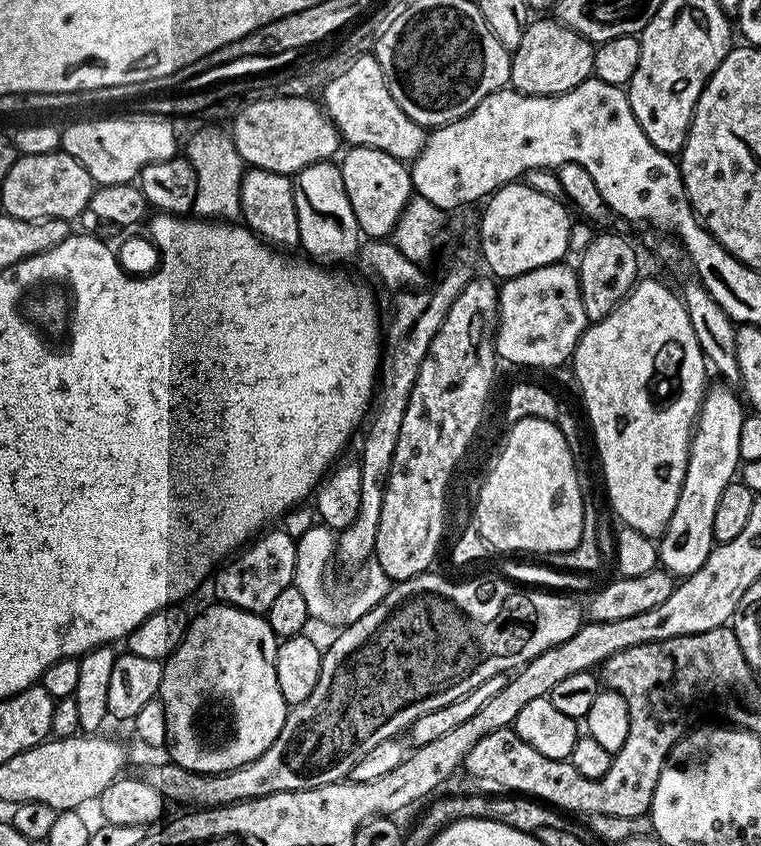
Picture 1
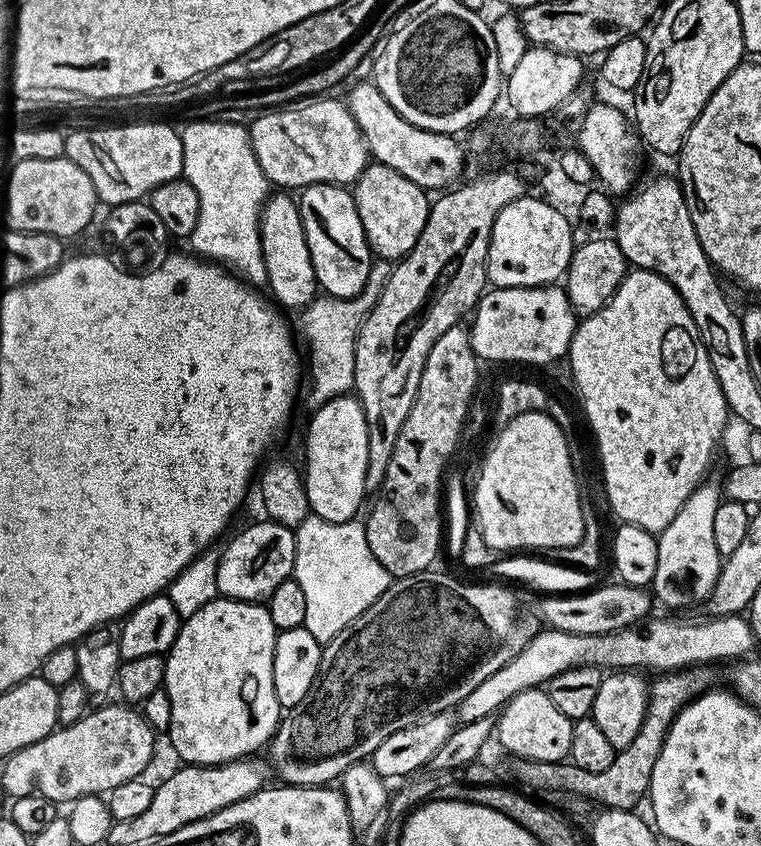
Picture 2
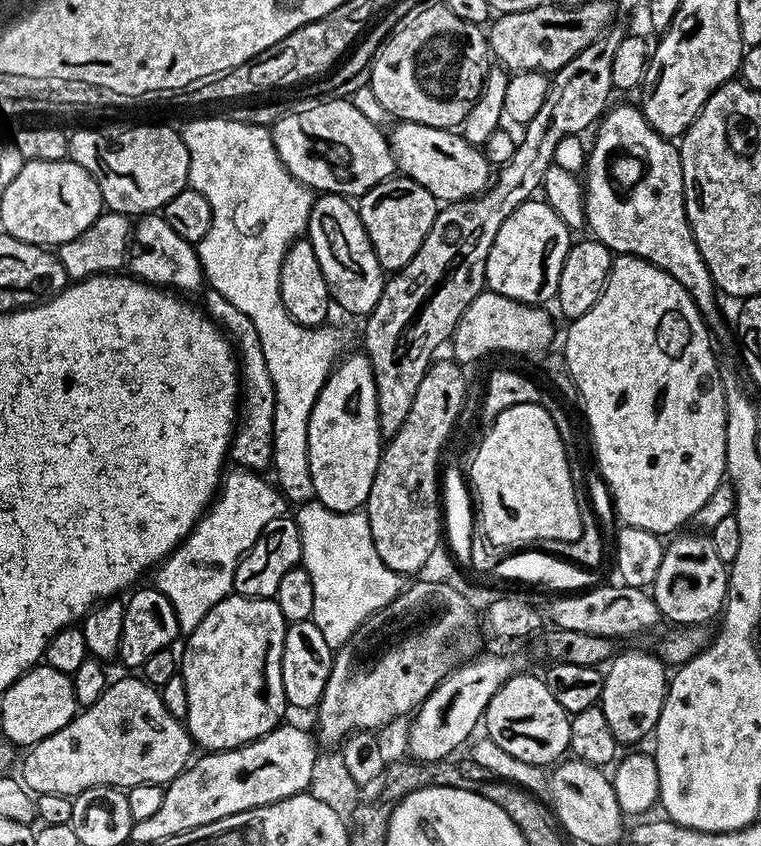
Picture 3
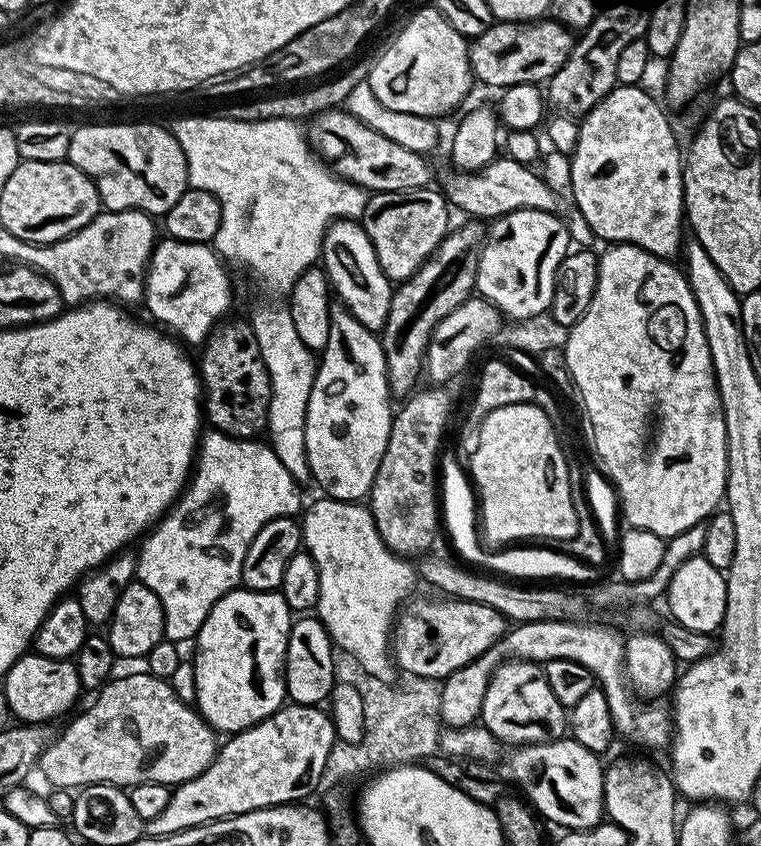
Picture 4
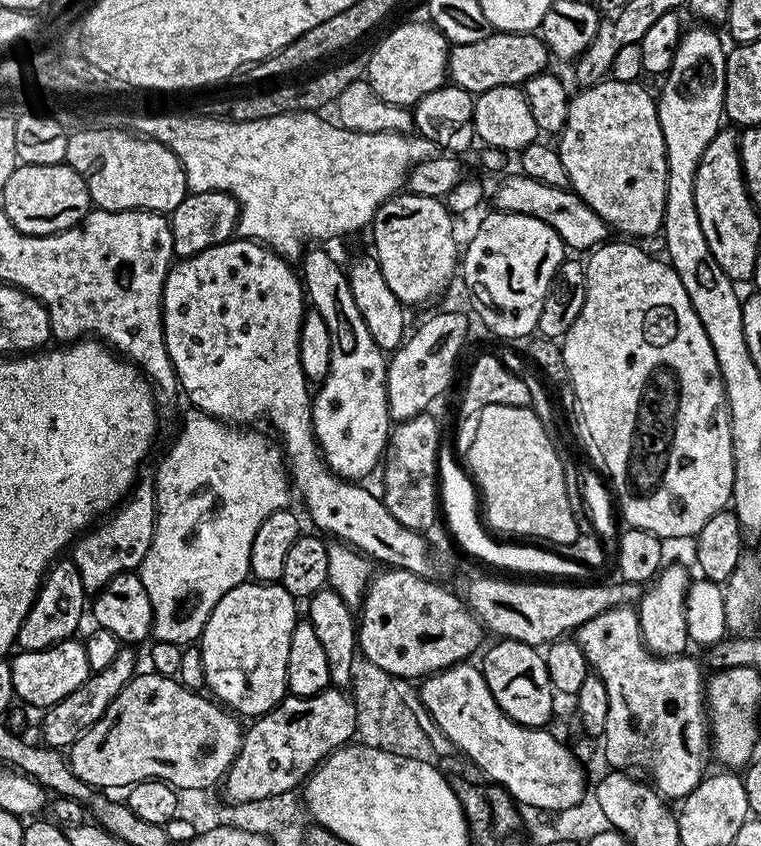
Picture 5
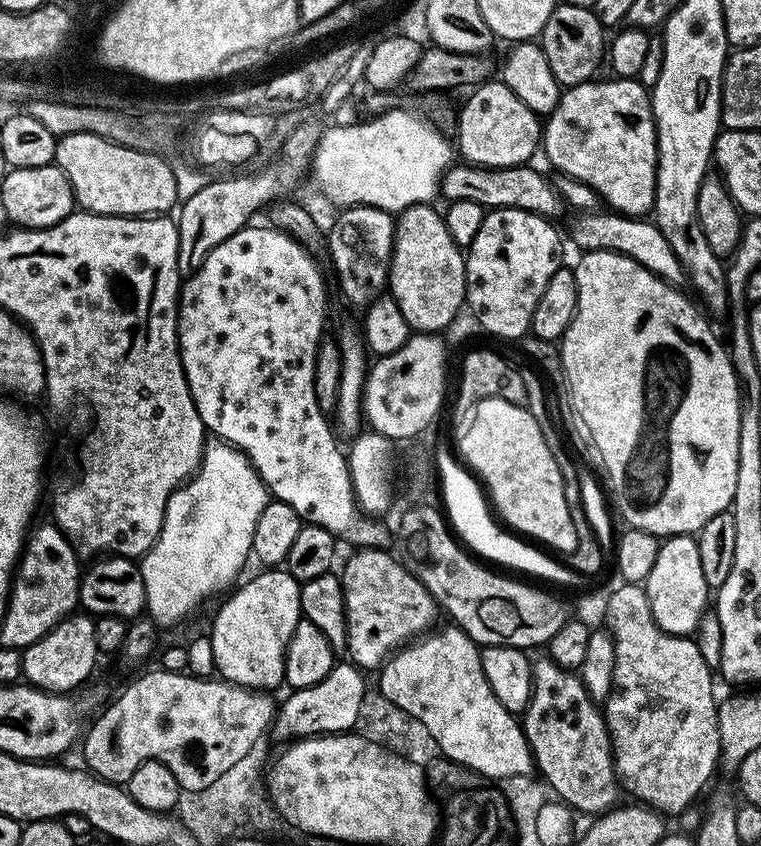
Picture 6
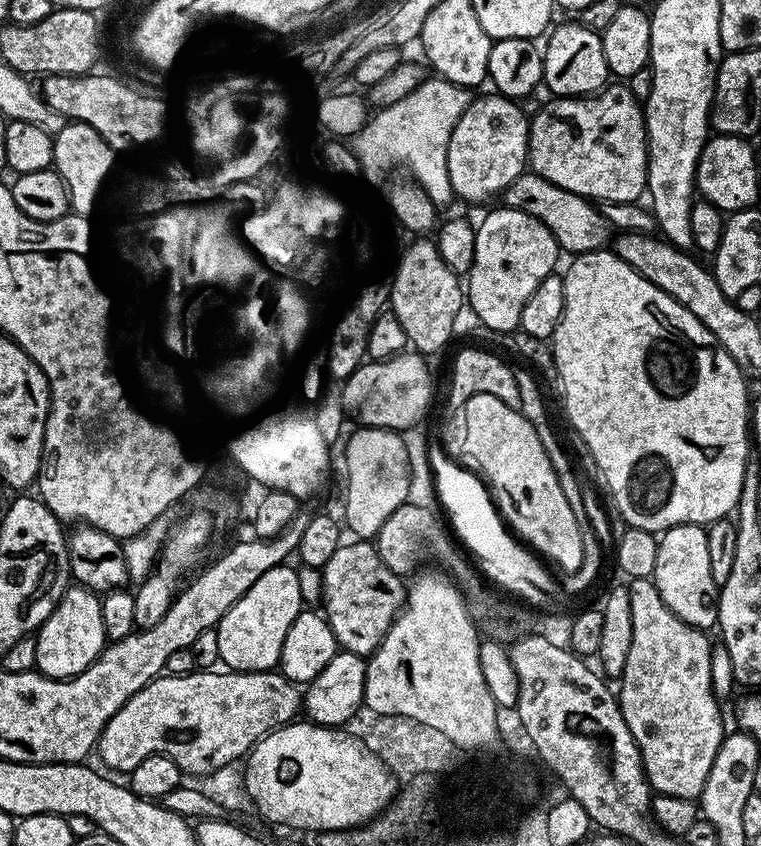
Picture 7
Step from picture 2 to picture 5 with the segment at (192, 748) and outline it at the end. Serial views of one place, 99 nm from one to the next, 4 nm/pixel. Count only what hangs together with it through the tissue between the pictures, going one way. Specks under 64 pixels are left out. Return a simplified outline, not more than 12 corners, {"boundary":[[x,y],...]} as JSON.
{"boundary":[[239,584],[198,647],[207,691],[259,718],[288,692],[297,601]]}

